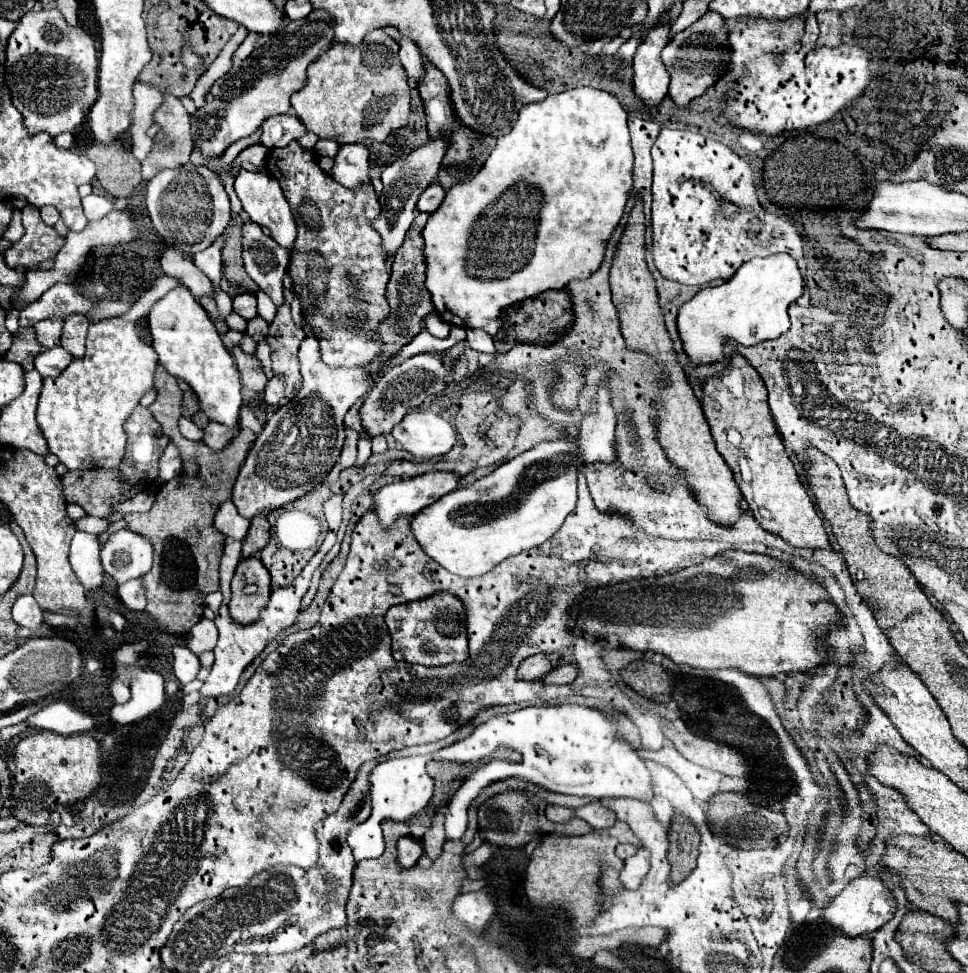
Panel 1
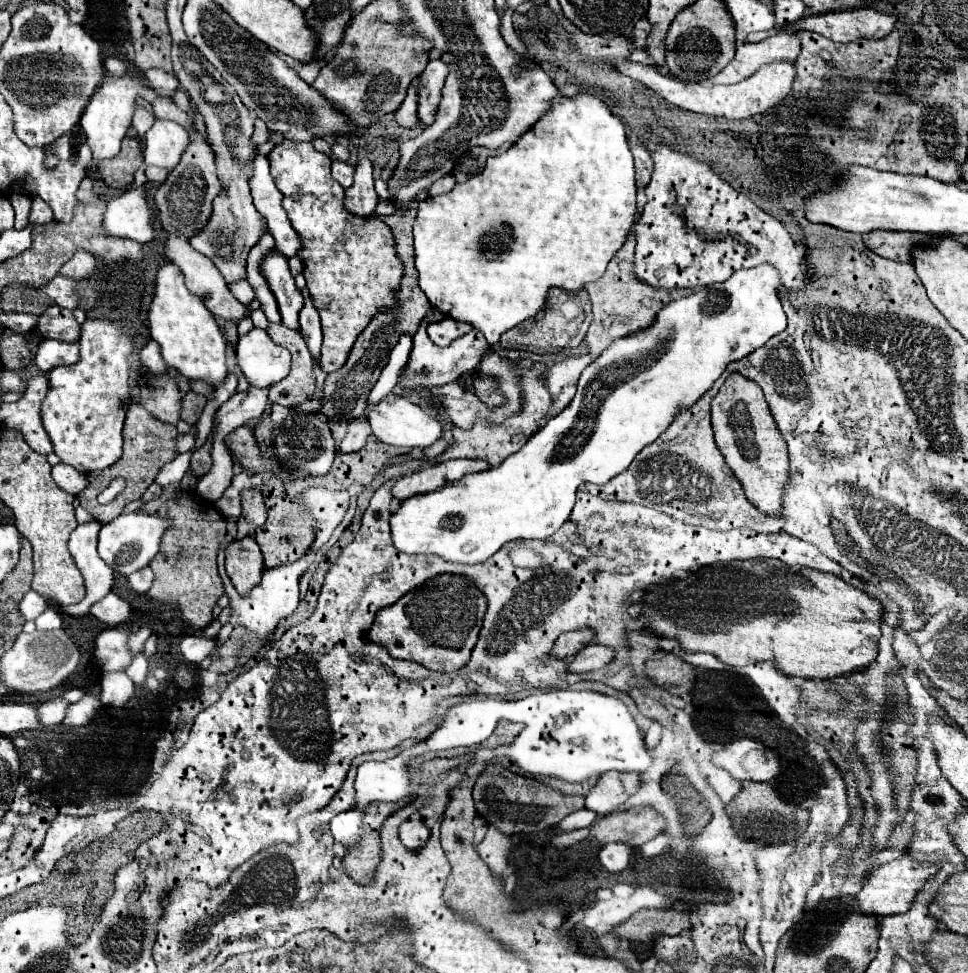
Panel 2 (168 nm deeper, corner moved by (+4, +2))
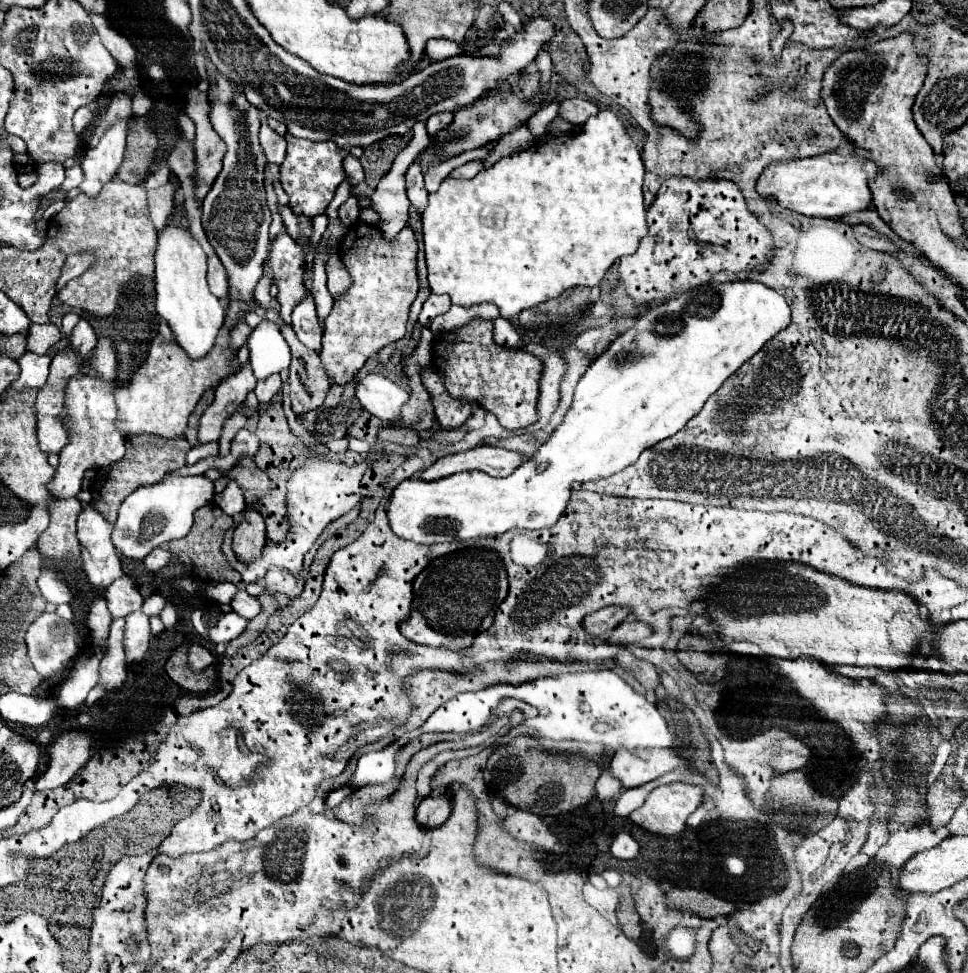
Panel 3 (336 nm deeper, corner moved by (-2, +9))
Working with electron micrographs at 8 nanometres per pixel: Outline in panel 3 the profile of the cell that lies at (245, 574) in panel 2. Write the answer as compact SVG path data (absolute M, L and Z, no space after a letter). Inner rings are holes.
M255 509L243 511L243 515L245 519L237 525L233 533L233 553L241 563L247 565L261 557L261 551L267 545L267 535L263 517Z

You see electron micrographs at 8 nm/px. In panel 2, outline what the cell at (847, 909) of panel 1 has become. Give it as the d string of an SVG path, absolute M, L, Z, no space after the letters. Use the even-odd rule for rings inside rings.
M903 854L901 858L883 864L881 868L873 870L869 878L865 878L865 884L861 892L855 896L855 904L863 914L875 914L875 916L889 916L889 914L903 914L913 904L917 892L923 888L923 884L937 874L935 864L919 862L915 858L909 858L909 854Z

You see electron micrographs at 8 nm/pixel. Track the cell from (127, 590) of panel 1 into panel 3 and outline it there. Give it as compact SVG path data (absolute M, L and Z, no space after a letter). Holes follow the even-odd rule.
M163 547L153 549L153 551L143 559L143 563L145 563L145 567L147 567L149 571L159 571L159 569L163 569L163 567L167 565L167 561L169 561L169 555L167 555L167 551L165 551Z

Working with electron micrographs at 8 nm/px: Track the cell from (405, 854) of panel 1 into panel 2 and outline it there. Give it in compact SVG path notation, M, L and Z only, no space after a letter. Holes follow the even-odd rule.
M407 820L399 828L399 838L409 850L419 850L427 844L429 840L429 828L425 826L423 820Z

